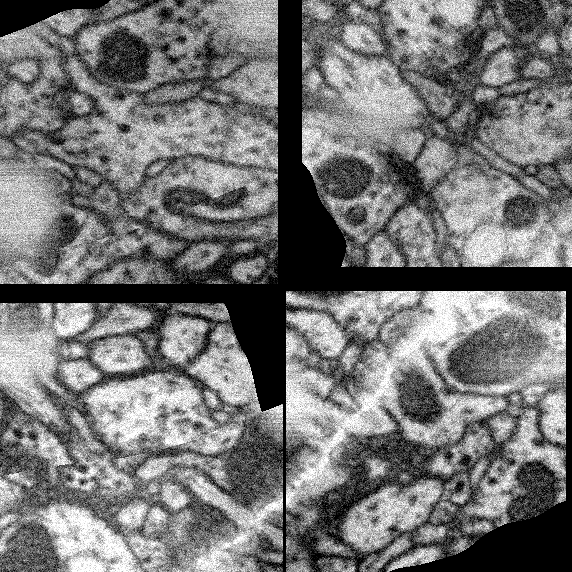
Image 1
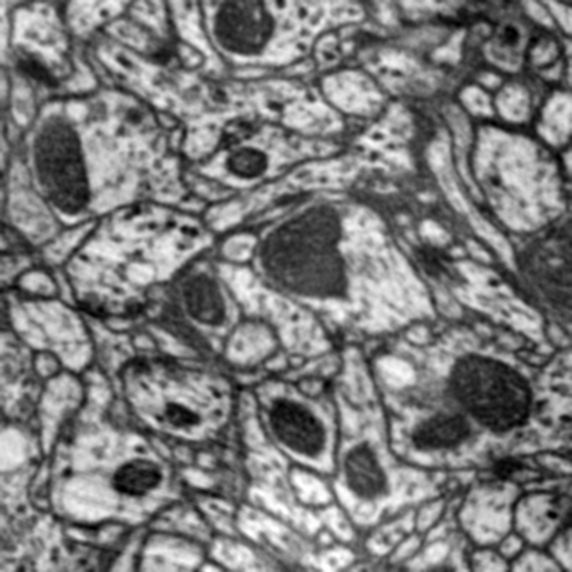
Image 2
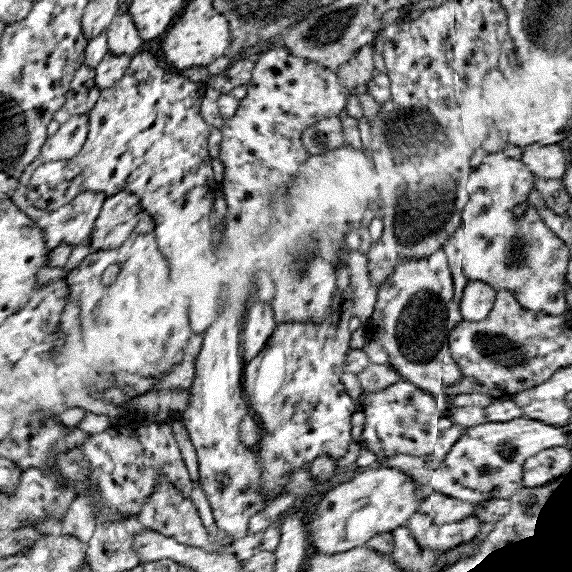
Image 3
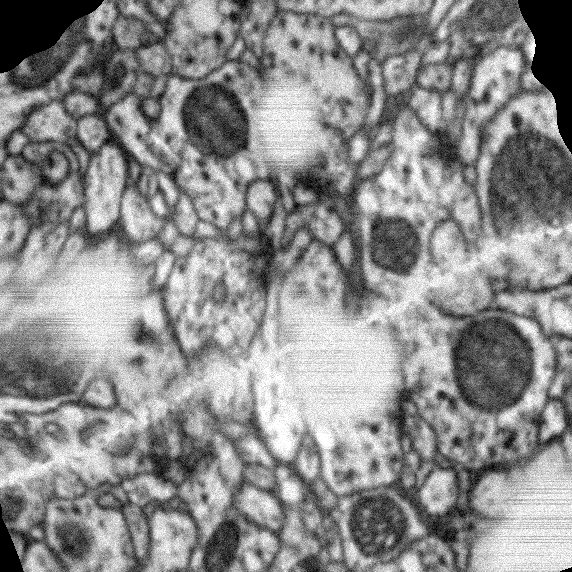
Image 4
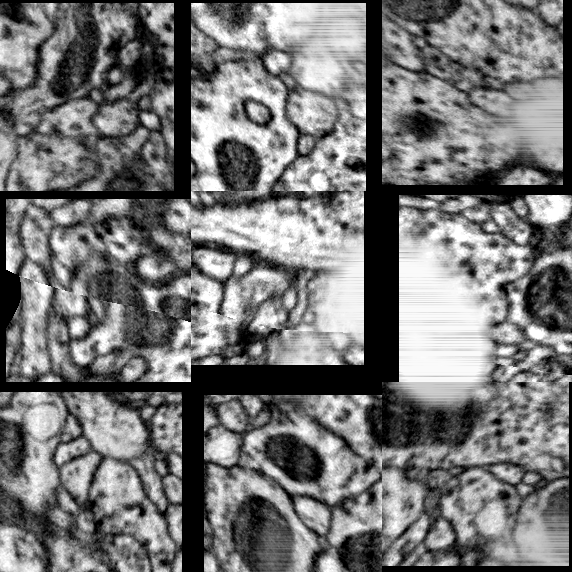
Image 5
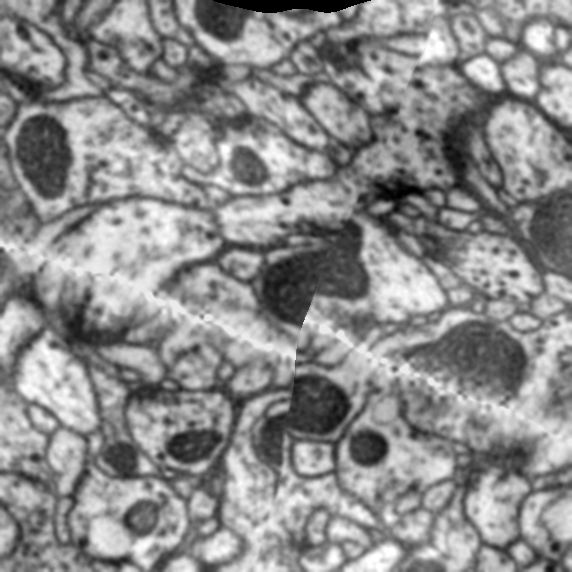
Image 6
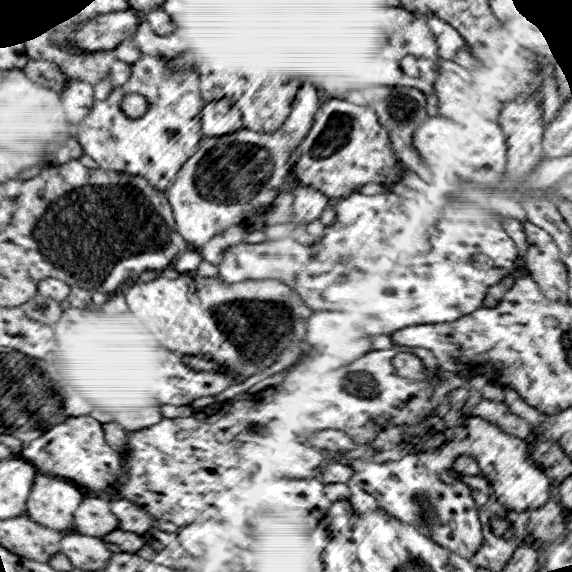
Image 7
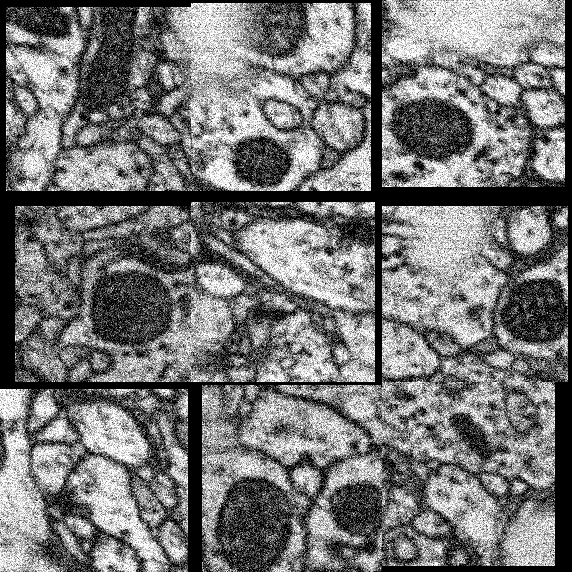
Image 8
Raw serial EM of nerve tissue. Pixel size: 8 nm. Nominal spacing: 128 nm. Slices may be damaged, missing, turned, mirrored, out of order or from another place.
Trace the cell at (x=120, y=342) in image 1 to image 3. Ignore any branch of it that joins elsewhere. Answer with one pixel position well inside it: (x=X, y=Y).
(x=122, y=38)

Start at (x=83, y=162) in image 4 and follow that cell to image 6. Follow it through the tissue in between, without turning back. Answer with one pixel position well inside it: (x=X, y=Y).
(x=65, y=456)

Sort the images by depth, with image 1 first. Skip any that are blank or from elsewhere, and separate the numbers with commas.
1, 2, 6, 7, 3, 5, 8, 4

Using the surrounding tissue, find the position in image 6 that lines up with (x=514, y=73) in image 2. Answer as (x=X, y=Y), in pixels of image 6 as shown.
(x=513, y=42)

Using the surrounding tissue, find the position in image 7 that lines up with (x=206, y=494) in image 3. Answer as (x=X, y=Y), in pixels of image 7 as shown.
(x=503, y=269)

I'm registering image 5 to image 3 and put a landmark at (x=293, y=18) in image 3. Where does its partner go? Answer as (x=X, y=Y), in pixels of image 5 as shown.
(x=570, y=273)

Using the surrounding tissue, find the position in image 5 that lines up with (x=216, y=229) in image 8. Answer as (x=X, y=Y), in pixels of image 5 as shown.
(x=202, y=215)

